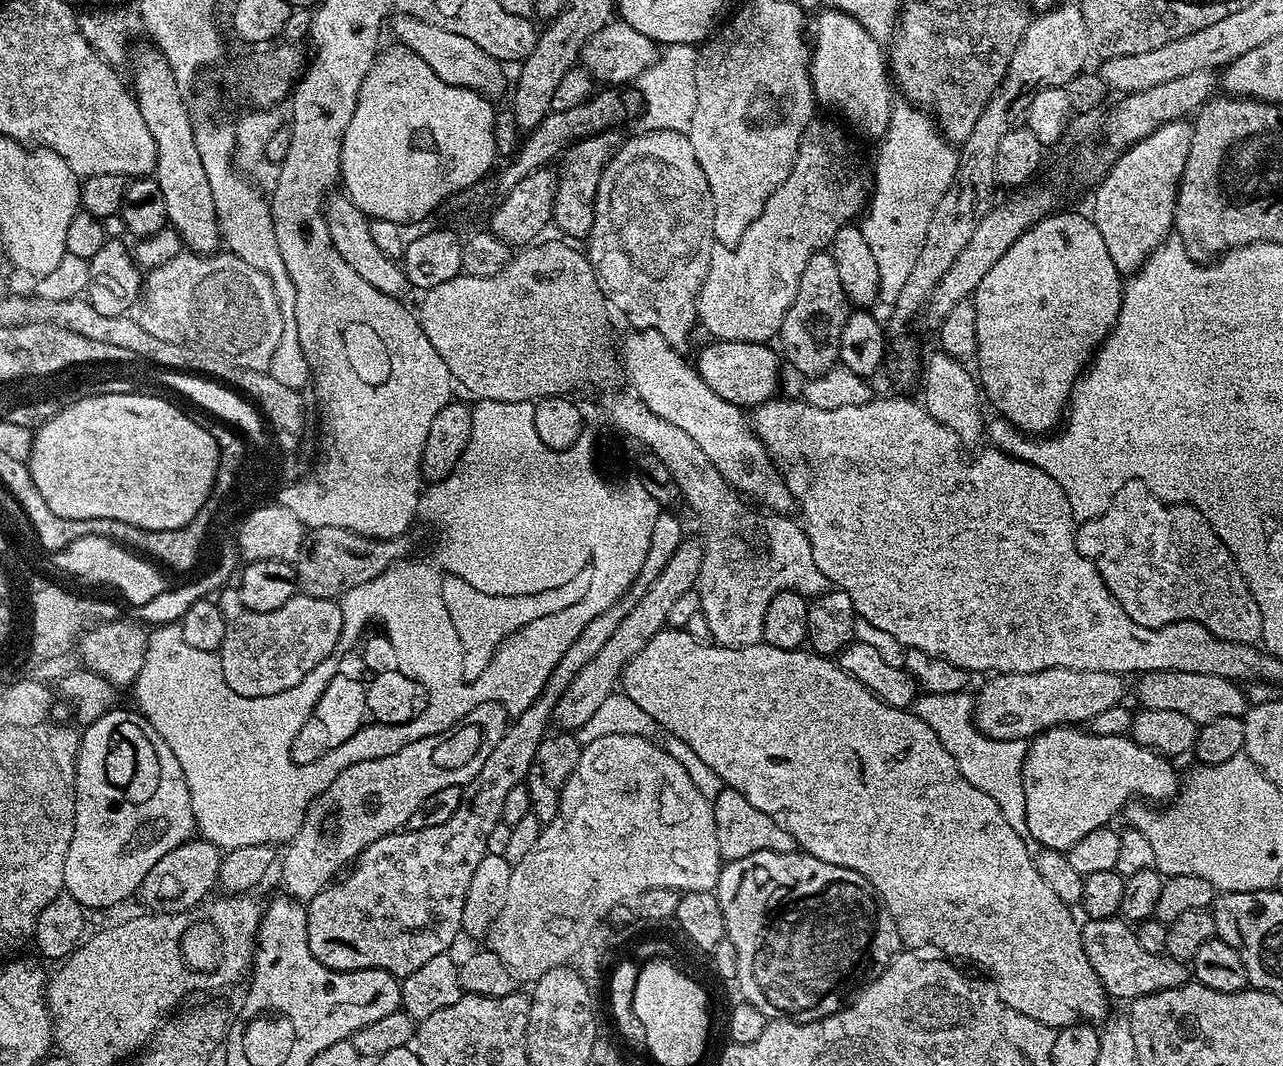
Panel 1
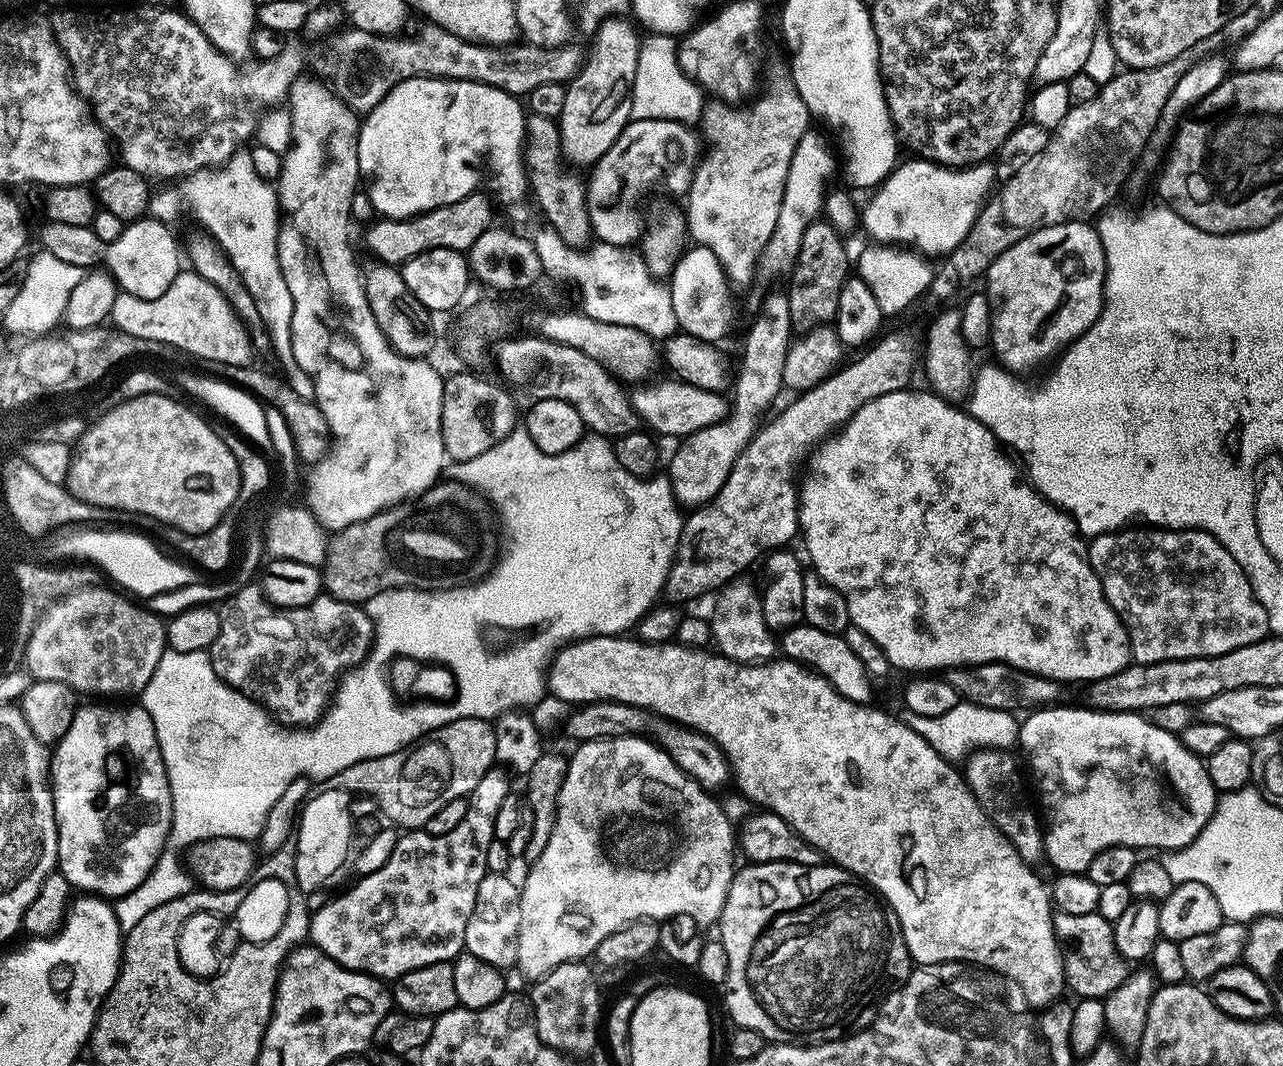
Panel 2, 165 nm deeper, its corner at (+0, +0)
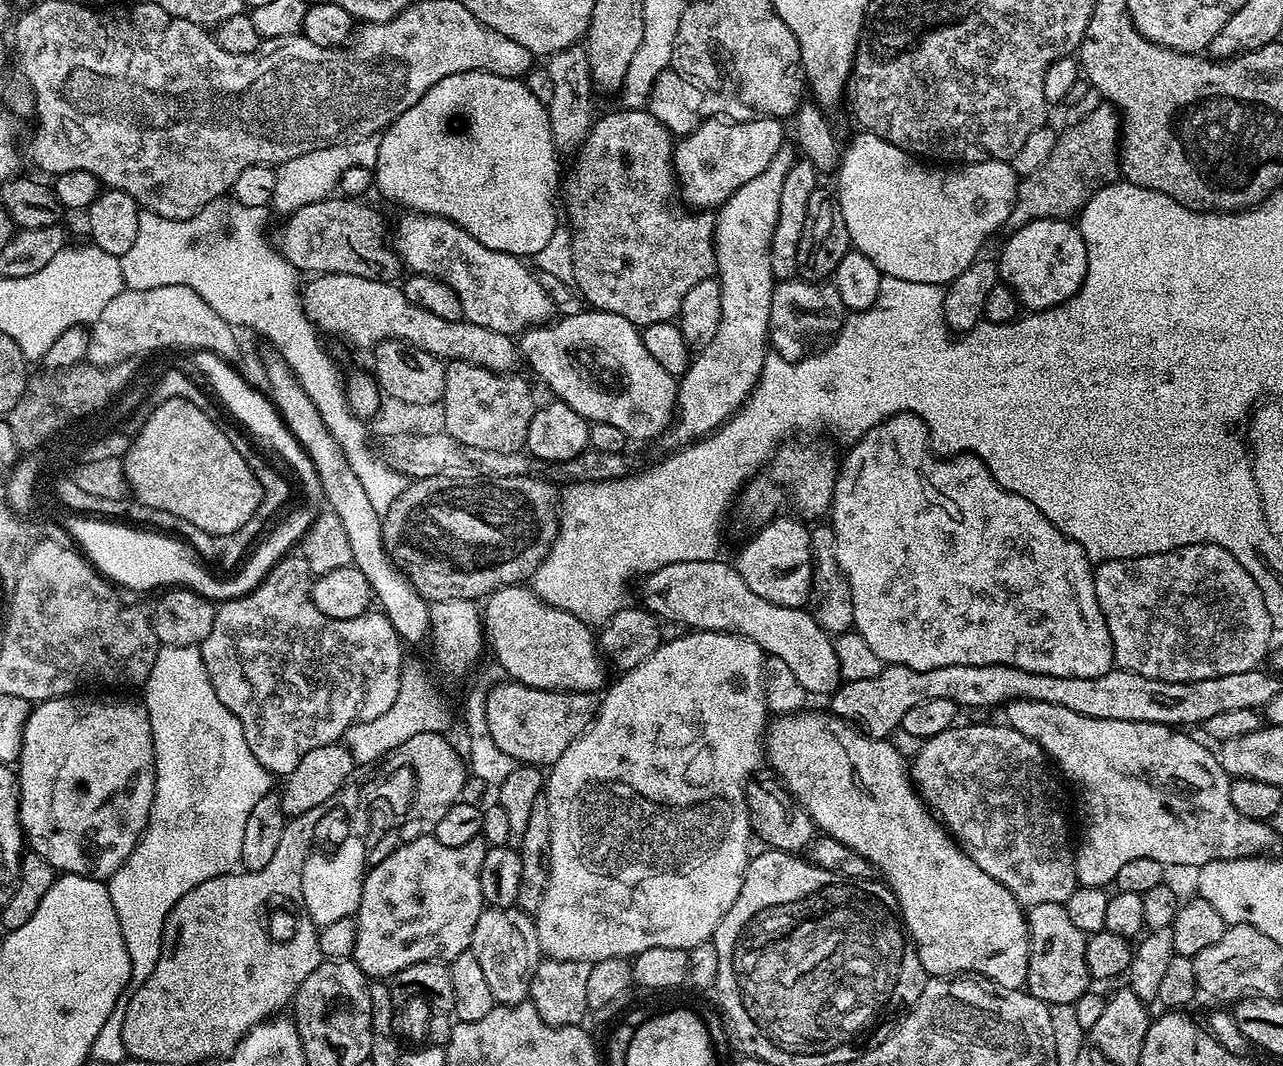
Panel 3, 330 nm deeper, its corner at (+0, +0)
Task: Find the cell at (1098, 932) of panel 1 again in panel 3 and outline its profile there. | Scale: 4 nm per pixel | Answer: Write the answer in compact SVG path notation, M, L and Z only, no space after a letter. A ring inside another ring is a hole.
M1042 902L1038 906L1027 909L1026 915L1028 918L1028 945L1030 946L1026 991L1046 1005L1075 1004L1076 1000L1082 998L1082 994L1089 991L1090 988L1090 977L1086 966L1088 936L1082 930L1078 930L1078 926L1074 926L1074 922L1070 922L1070 914L1064 904Z

